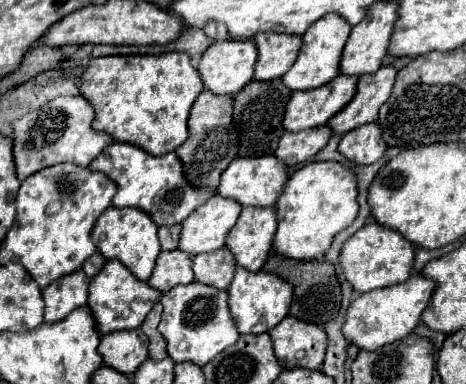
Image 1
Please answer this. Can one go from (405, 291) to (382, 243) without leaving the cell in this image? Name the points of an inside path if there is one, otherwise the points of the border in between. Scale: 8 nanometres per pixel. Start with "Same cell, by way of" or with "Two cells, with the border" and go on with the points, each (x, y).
Two cells, with the border (356, 294), (365, 294), (375, 289), (405, 282), (414, 272)

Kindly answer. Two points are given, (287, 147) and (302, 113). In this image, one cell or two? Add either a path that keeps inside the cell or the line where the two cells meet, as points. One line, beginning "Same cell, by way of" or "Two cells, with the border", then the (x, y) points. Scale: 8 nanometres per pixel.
Two cells, with the border (285, 131), (297, 132), (298, 130), (305, 130), (306, 128), (310, 129), (315, 128), (316, 126), (327, 125)

